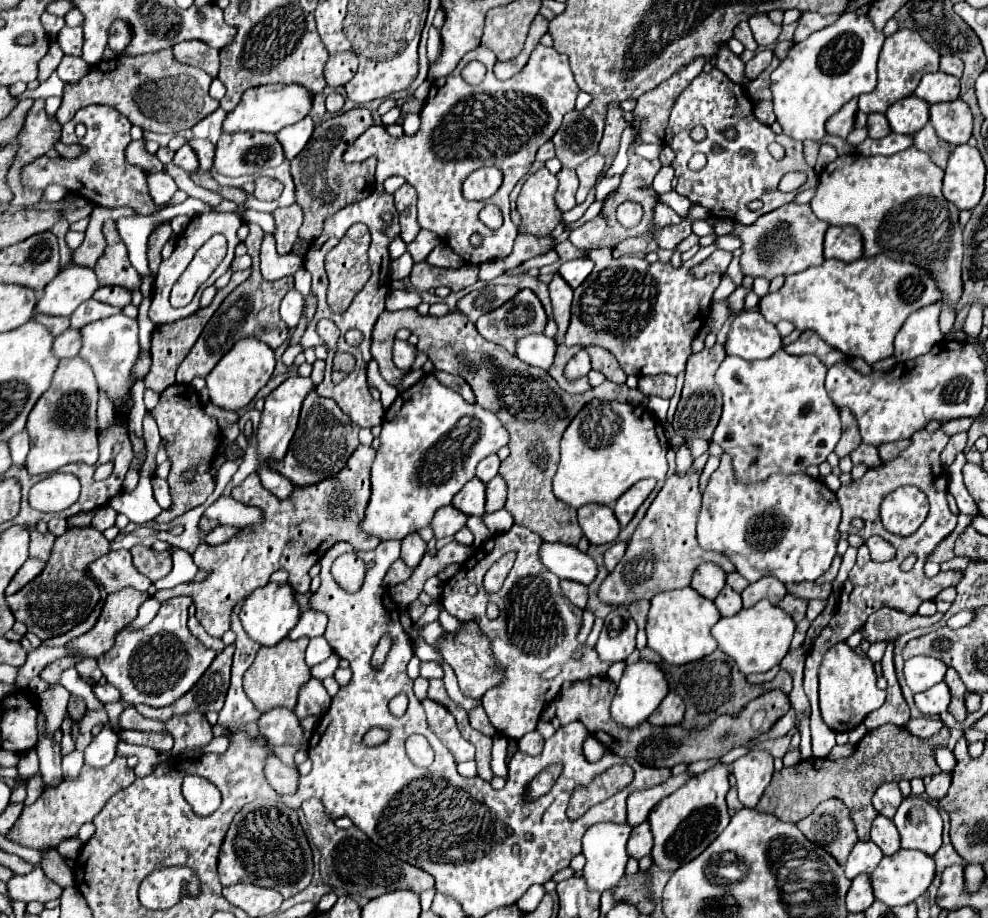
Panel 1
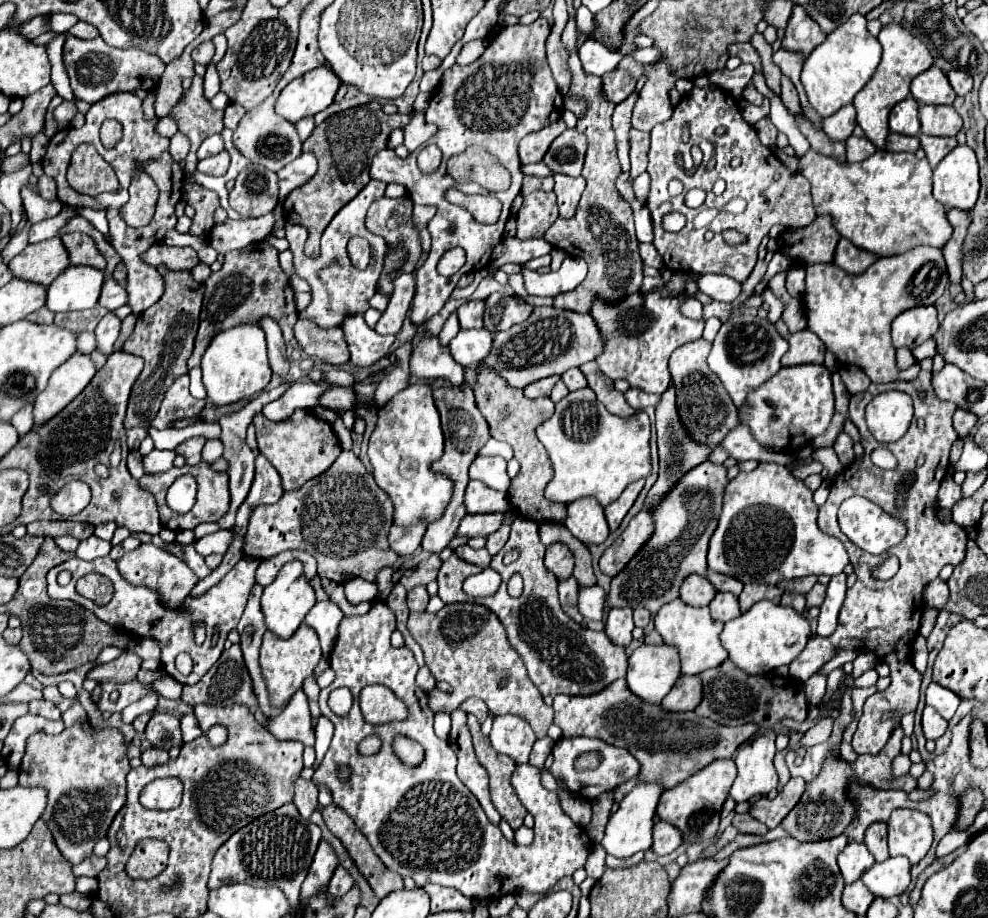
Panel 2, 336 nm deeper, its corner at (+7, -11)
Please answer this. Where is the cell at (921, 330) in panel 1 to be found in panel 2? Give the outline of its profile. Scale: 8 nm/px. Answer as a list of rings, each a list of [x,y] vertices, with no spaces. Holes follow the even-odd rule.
[[[933,305],[927,307],[913,307],[909,311],[903,311],[895,321],[893,321],[893,345],[915,349],[923,341],[931,339],[935,331],[939,329],[937,321],[937,309]]]

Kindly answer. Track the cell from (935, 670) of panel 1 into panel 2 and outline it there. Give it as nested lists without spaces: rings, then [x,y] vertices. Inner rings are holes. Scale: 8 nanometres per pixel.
[[[931,683],[925,691],[925,701],[927,701],[927,705],[935,707],[949,721],[953,717],[953,713],[957,711],[957,705],[961,699],[955,693],[951,693],[949,689],[945,689],[937,683]]]

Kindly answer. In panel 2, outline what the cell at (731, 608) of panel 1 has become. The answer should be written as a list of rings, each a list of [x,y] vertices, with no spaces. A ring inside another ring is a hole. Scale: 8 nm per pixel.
[[[717,593],[715,599],[709,603],[709,609],[711,609],[711,617],[715,621],[723,621],[723,623],[737,619],[741,615],[737,597],[731,593]]]

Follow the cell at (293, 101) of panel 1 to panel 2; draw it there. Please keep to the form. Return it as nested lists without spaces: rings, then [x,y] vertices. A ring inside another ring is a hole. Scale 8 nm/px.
[[[329,67],[309,71],[299,79],[293,79],[277,97],[275,113],[283,115],[289,123],[297,123],[303,117],[315,117],[319,111],[333,103],[339,89],[339,79]]]

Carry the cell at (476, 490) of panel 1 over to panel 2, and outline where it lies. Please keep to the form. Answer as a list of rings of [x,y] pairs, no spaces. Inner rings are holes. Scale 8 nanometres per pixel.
[[[469,481],[465,491],[465,507],[469,513],[505,513],[509,511],[507,495],[487,487],[481,481]]]

